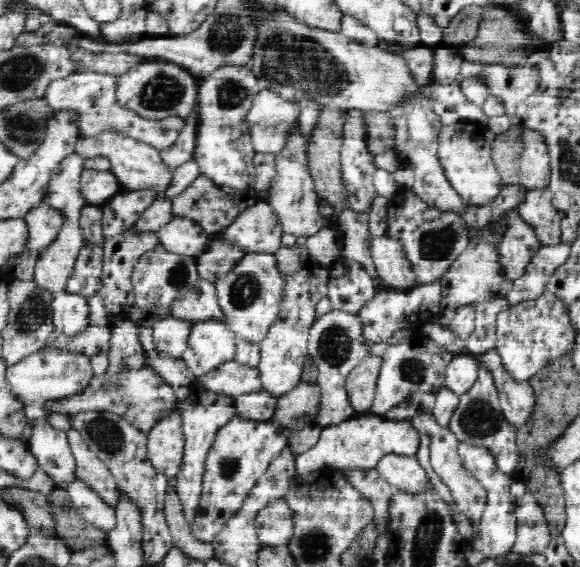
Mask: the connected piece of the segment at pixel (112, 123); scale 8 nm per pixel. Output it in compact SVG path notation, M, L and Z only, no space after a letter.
M75 71L50 79L43 96L49 100L54 110L64 107L76 107L81 112L81 131L79 134L95 135L99 130L117 130L123 134L150 143L158 150L171 145L180 131L187 127L187 120L171 116L161 120L150 120L141 117L133 108L119 102L117 94L118 77L109 73L93 73L93 71Z

